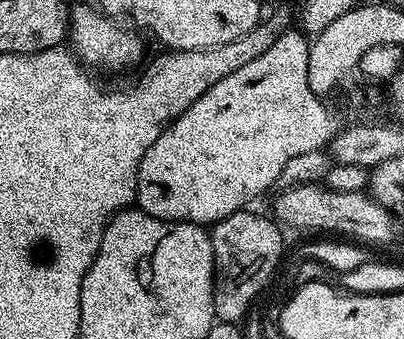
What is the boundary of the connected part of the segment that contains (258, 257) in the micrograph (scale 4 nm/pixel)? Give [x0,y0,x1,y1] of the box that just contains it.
[209,208,283,323]

